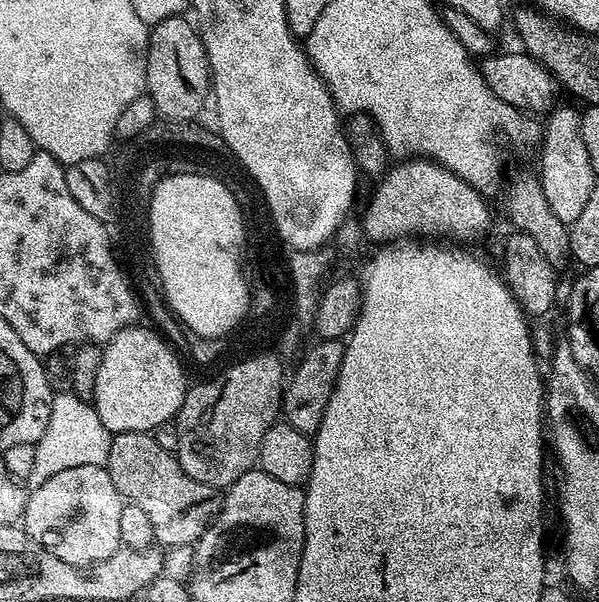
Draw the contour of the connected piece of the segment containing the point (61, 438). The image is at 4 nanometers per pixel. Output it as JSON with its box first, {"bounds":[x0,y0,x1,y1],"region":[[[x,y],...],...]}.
{"bounds":[29,391,113,489],"region":[[[58,391],[53,398],[51,418],[47,418],[47,430],[43,430],[43,438],[32,445],[33,465],[29,468],[30,489],[38,488],[47,478],[55,478],[62,470],[71,470],[74,466],[105,467],[107,454],[111,454],[113,436],[103,426],[99,414],[88,400],[81,400],[72,391]]]}

